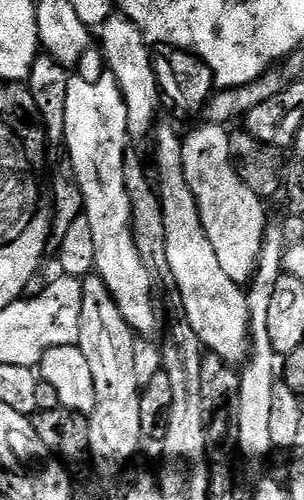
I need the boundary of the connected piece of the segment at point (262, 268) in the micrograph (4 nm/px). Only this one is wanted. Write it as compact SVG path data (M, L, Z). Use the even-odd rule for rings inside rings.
M274 223L267 224L266 239L262 243L262 253L258 256L258 268L255 269L254 278L250 280L246 289L246 302L250 308L250 340L252 344L250 356L241 370L237 448L240 450L241 456L243 453L244 456L251 457L254 461L275 452L271 430L272 391L276 384L276 370L280 365L280 357L272 347L272 339L268 339L268 307L272 304L276 283L284 275L284 254L287 248L288 240L286 241L285 231Z

